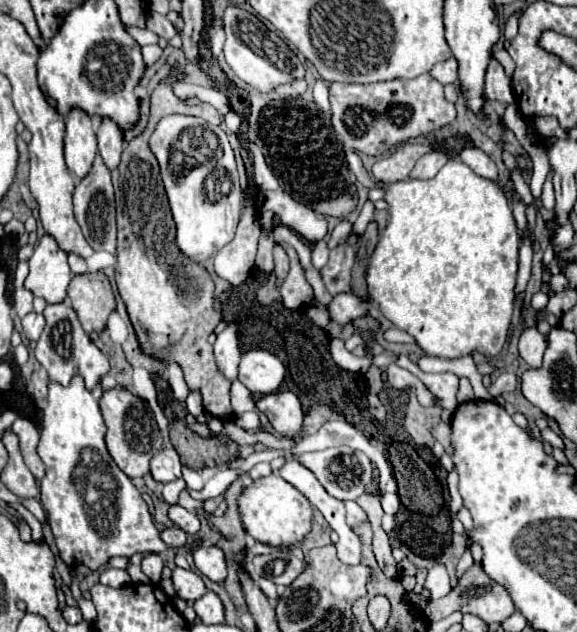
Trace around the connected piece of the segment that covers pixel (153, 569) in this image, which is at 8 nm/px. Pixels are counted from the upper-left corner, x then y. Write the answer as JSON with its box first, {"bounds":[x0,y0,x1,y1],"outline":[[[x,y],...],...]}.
{"bounds":[141,553,163,583],"outline":[[[149,553],[149,555],[145,555],[145,557],[143,557],[141,569],[143,569],[143,573],[145,573],[153,583],[157,583],[157,581],[159,581],[159,577],[161,577],[163,561],[161,561],[161,557],[159,557],[159,555]]]}

